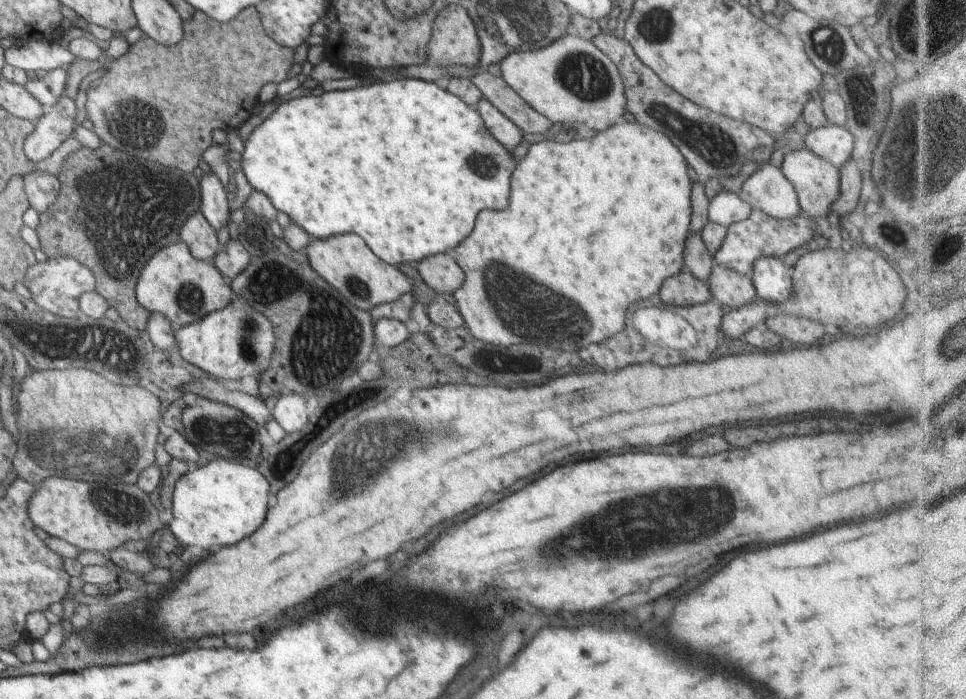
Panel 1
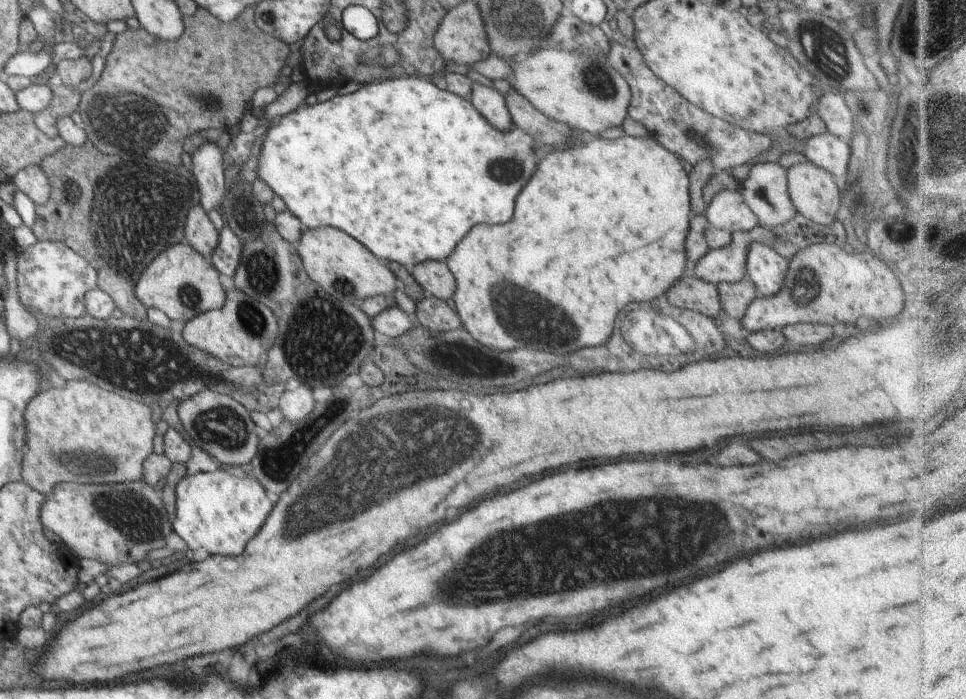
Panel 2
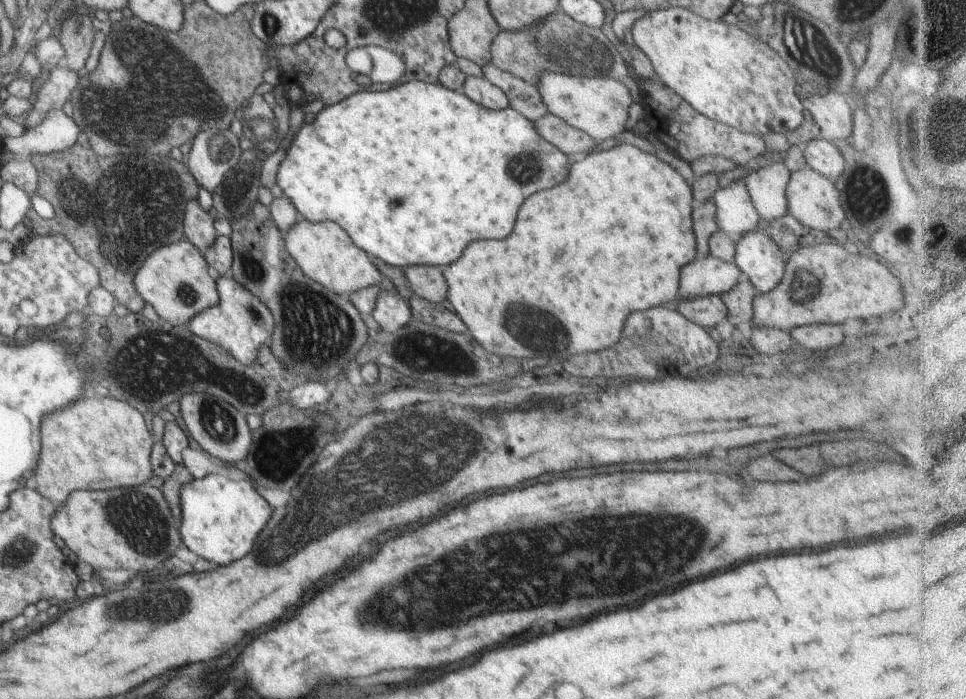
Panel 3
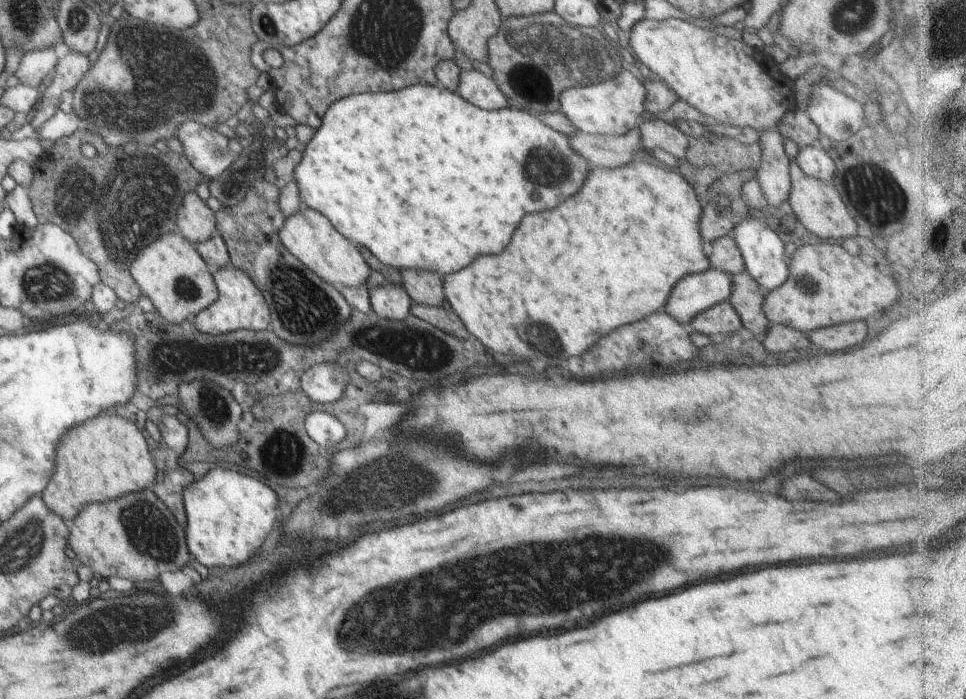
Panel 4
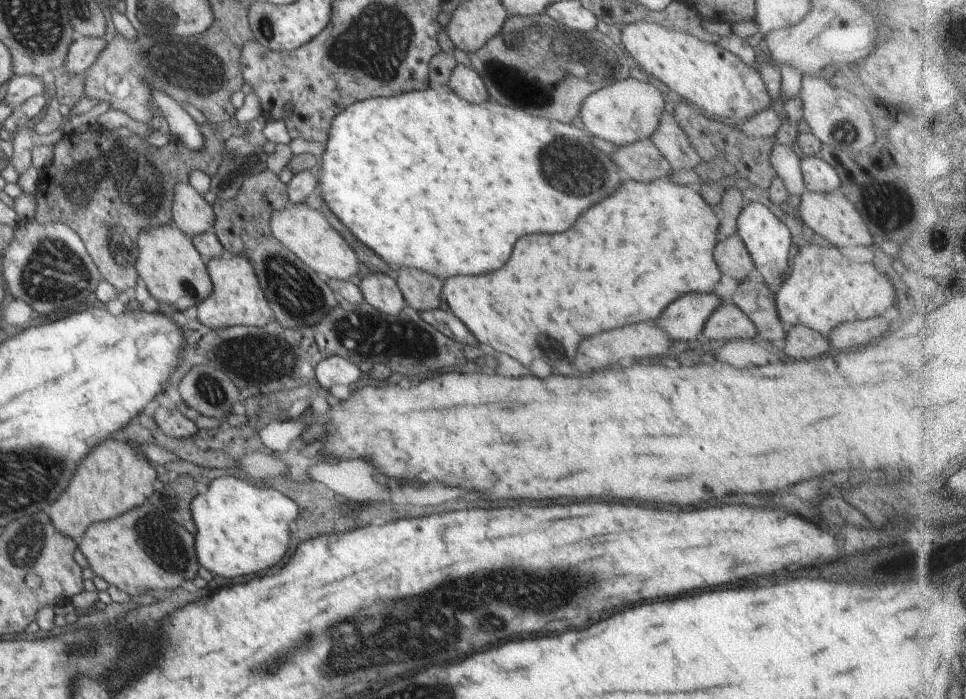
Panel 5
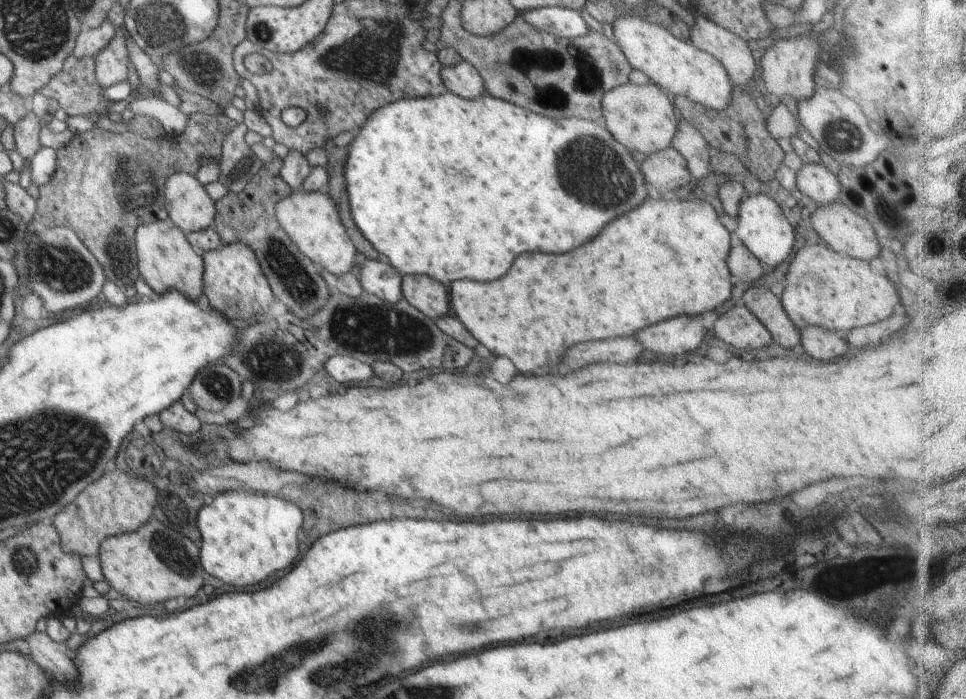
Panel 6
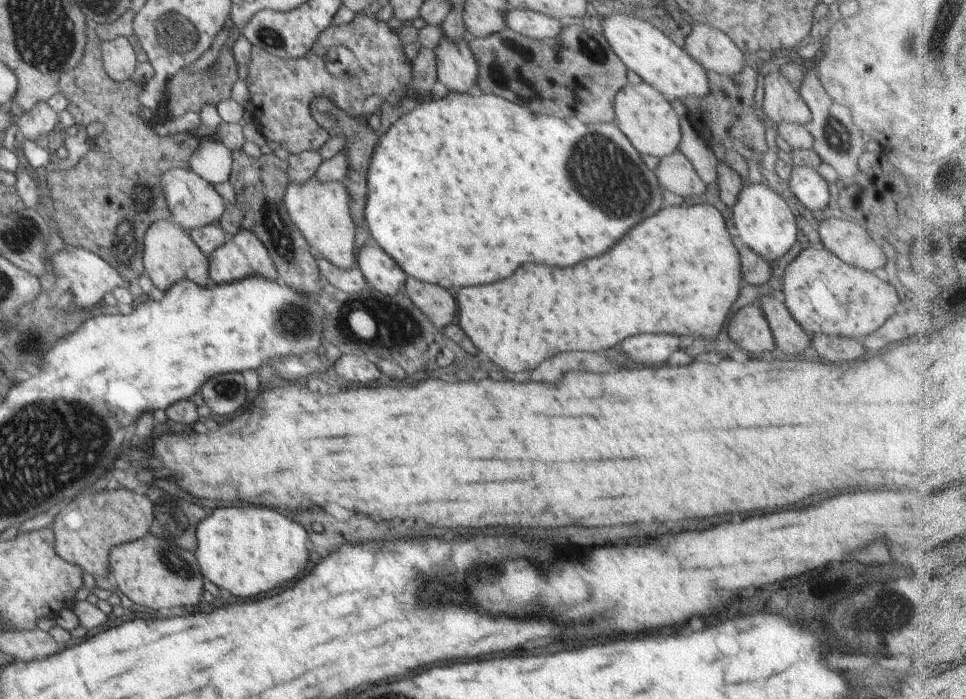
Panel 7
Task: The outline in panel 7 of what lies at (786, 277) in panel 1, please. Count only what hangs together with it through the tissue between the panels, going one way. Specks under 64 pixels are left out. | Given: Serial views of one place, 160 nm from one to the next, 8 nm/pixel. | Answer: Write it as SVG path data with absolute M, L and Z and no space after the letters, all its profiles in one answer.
M744 182L731 212L740 240L769 264L787 254L797 241L797 221L790 206L766 182Z

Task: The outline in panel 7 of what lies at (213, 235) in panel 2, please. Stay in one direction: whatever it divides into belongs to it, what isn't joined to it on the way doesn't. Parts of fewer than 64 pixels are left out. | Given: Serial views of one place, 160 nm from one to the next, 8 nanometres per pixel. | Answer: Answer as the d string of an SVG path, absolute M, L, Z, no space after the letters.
M172 167L161 176L161 189L168 206L170 219L184 231L202 228L219 221L226 209L222 196L216 192L214 185L209 184L191 169Z

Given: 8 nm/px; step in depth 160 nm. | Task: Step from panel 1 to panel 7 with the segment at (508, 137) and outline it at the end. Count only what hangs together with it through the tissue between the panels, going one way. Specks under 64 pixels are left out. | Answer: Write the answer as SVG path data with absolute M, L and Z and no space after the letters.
M444 37L434 50L437 67L436 79L444 84L449 92L464 94L474 84L477 84L479 64L467 41L468 39L464 38L454 42Z

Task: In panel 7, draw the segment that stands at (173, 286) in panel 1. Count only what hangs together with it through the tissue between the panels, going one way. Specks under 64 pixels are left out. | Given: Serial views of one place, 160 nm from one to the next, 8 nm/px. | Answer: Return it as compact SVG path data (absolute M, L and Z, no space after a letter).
M161 219L148 228L142 240L141 261L144 262L145 274L162 292L168 291L185 279L193 281L198 286L211 286L208 257L192 241L189 233L173 223L171 219Z

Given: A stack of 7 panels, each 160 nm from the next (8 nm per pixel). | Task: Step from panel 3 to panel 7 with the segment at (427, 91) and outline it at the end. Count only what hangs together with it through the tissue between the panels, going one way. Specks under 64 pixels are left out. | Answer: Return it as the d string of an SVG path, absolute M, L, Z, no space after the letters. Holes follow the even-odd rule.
M450 92L446 98L423 99L412 112L395 116L391 127L380 134L379 143L368 166L366 188L364 215L365 222L370 228L371 241L379 245L400 266L407 277L440 284L444 288L492 284L500 278L508 278L508 274L514 274L518 266L528 262L564 268L564 266L574 266L586 258L596 258L604 254L606 250L610 250L614 242L618 242L632 226L656 214L662 206L663 192L654 171L647 168L640 154L614 122L600 122L592 125L578 122L576 118L566 120L566 118L542 116L542 114L530 112L526 106L509 102L496 94L482 93L480 96L474 96L474 94L456 92ZM602 164L612 164L610 166L612 168L612 206L614 206L612 220L610 220L610 170L602 176Z

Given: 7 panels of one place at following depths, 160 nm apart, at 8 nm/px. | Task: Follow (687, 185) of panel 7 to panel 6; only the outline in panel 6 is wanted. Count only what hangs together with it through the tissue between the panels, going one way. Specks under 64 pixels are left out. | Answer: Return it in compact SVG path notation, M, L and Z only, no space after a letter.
M672 146L652 153L641 166L645 182L661 193L671 194L694 181L686 159Z

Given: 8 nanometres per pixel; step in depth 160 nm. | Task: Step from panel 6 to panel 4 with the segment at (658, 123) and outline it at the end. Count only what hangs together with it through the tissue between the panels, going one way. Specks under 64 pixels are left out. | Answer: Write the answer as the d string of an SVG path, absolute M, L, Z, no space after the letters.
M626 72L622 78L607 79L600 83L576 88L564 89L561 92L558 109L564 113L579 131L602 137L617 137L638 126L645 111L647 90L639 79Z

